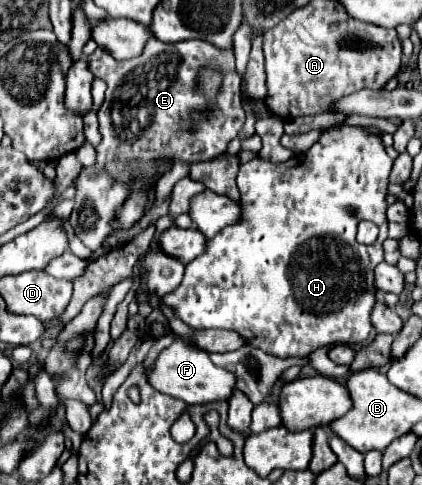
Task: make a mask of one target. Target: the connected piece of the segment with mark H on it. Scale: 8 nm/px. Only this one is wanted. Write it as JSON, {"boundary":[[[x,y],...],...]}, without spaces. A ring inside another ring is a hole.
{"boundary":[[[332,127],[320,135],[320,139],[304,153],[298,153],[290,157],[284,163],[270,163],[262,157],[256,157],[248,163],[244,163],[236,175],[236,183],[240,189],[240,221],[234,225],[224,227],[216,237],[206,241],[206,249],[202,255],[192,259],[186,265],[184,279],[178,289],[172,293],[166,293],[162,297],[162,303],[176,309],[176,315],[188,323],[192,329],[230,329],[240,333],[250,345],[276,355],[276,357],[306,357],[312,351],[328,345],[328,343],[364,343],[372,331],[370,313],[376,305],[376,285],[374,285],[374,269],[378,263],[384,261],[383,242],[388,238],[388,221],[386,221],[386,197],[388,197],[388,177],[392,171],[392,159],[386,155],[384,145],[378,135],[370,135],[362,131],[360,127]],[[360,221],[372,221],[378,225],[379,234],[372,245],[360,245],[356,241],[356,225]]]}

